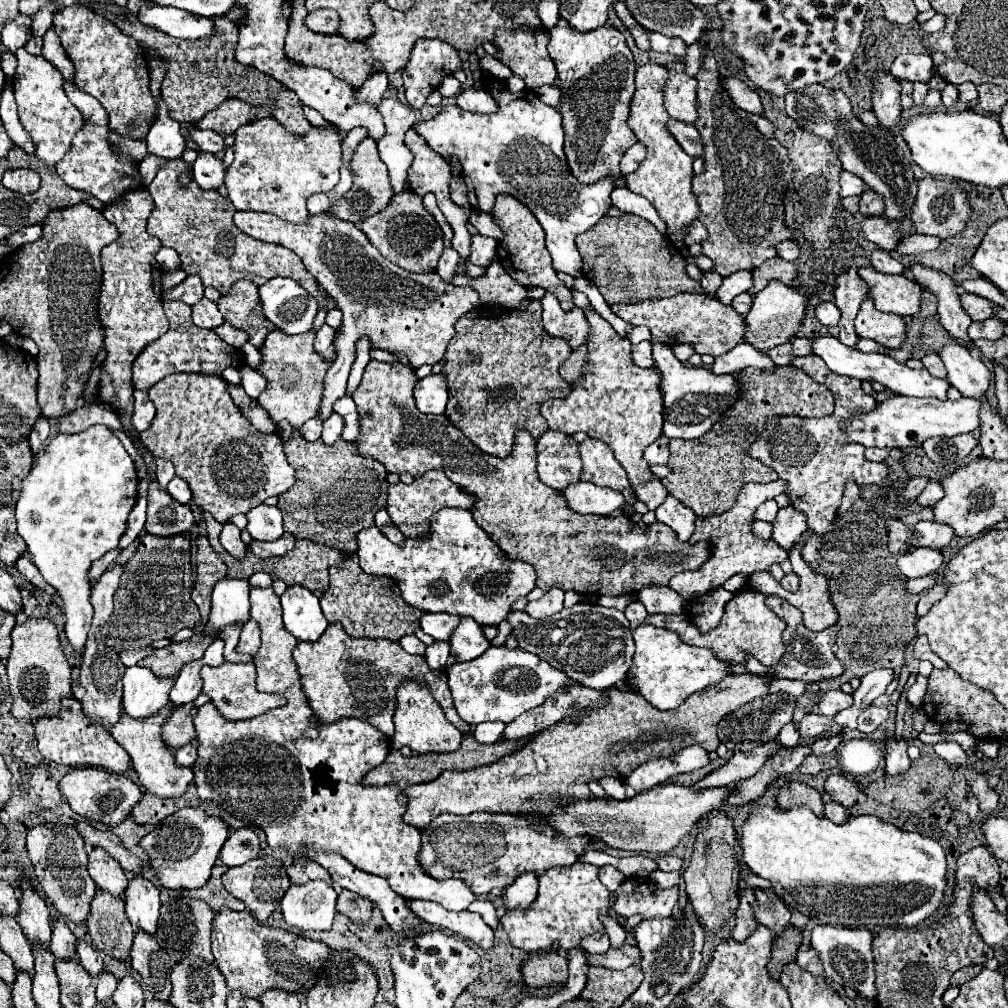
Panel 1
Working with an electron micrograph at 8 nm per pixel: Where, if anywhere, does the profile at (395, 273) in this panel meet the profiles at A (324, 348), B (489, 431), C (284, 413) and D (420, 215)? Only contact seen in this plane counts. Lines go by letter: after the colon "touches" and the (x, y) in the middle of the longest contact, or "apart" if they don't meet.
A: touches (334, 347)
B: touches (454, 329)
C: touches (322, 389)
D: touches (389, 260)

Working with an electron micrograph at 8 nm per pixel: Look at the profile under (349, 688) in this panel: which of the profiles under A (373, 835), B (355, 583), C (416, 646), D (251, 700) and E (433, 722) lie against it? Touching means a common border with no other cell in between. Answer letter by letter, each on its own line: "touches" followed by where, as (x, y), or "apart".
A: touches (313, 709)
B: touches (361, 636)
C: touches (407, 651)
D: apart
E: touches (435, 700)

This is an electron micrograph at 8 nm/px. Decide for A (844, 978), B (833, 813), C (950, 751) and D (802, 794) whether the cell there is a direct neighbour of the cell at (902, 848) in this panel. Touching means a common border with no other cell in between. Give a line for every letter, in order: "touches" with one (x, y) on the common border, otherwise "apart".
A: touches (859, 927)
B: touches (833, 821)
C: apart
D: touches (799, 805)

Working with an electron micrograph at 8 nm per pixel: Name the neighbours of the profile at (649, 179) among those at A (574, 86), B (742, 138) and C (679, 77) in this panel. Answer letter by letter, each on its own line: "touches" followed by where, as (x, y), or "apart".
A: touches (629, 107)
B: touches (695, 197)
C: touches (662, 92)

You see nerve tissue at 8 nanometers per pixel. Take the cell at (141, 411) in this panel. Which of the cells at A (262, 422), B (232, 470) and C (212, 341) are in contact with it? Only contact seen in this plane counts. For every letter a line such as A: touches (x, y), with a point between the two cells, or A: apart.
A: apart
B: touches (154, 410)
C: touches (141, 389)

